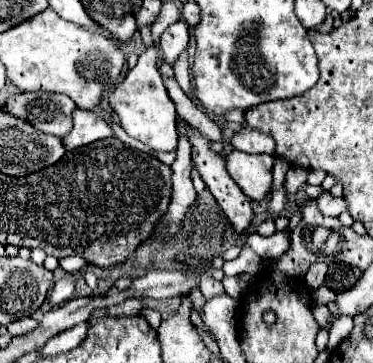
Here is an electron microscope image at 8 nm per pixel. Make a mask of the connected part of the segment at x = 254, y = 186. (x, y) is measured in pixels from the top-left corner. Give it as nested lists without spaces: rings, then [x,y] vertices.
[[[234,150],[226,156],[226,166],[230,176],[236,180],[236,184],[250,200],[260,202],[272,190],[272,166],[274,166],[272,156],[268,154],[256,156]]]

